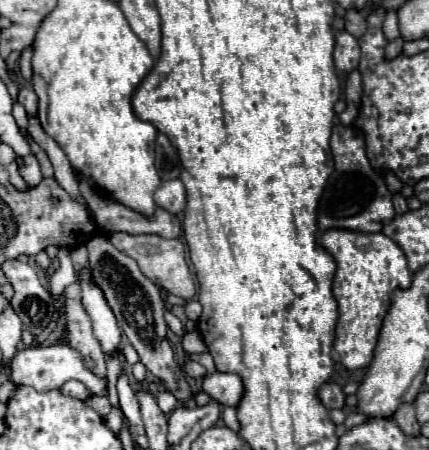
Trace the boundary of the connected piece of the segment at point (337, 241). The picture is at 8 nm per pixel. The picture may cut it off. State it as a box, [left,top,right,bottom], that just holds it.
[318,229,412,369]

